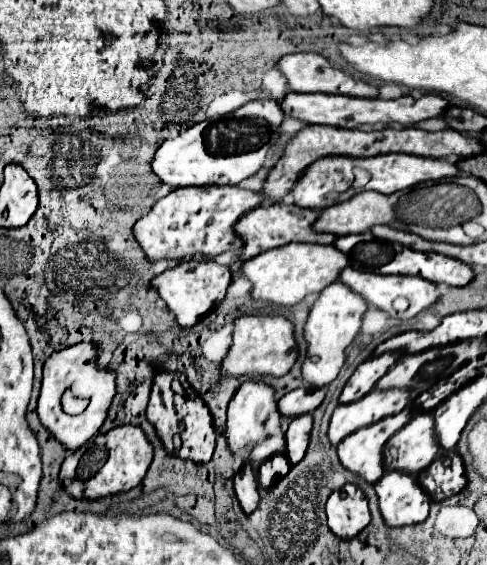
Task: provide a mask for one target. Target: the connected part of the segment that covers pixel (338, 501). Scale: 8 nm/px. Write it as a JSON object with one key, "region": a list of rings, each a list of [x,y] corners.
{"region":[[[345,485],[327,501],[327,521],[331,533],[339,539],[357,537],[371,521],[365,495],[355,485]]]}

